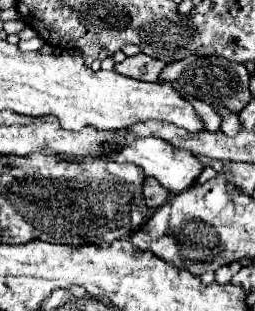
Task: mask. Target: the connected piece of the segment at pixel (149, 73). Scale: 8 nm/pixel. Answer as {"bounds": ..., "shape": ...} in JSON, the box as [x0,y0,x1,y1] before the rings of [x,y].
{"bounds":[115,55,165,81],"shape":[[[135,55],[135,57],[127,57],[125,61],[115,65],[115,71],[131,77],[131,79],[139,79],[139,81],[157,81],[161,69],[165,67],[163,61],[159,59],[151,59],[149,55]]]}

